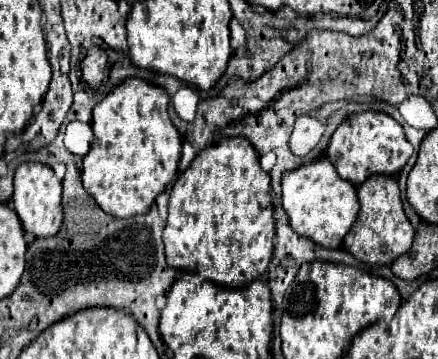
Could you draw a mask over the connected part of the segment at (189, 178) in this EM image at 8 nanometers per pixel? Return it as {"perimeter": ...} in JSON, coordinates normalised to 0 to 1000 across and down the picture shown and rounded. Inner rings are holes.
{"perimeter":[[[557,382],[507,387],[502,398],[461,415],[434,465],[406,493],[388,532],[384,616],[374,632],[379,727],[393,749],[457,760],[493,794],[543,799],[584,783],[621,721],[626,699],[626,610],[616,549],[616,487],[594,465],[589,432]]]}

